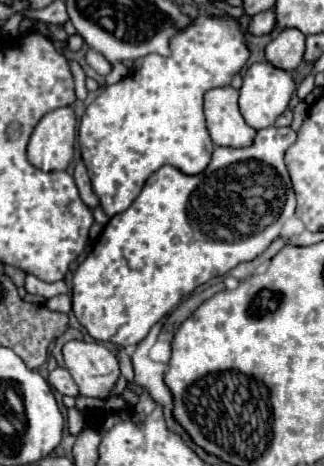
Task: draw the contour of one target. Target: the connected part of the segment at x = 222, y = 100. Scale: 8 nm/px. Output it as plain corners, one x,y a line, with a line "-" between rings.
232,87
210,89
204,95
206,125
212,141
220,147
248,147
256,129
248,127
238,109
238,91

